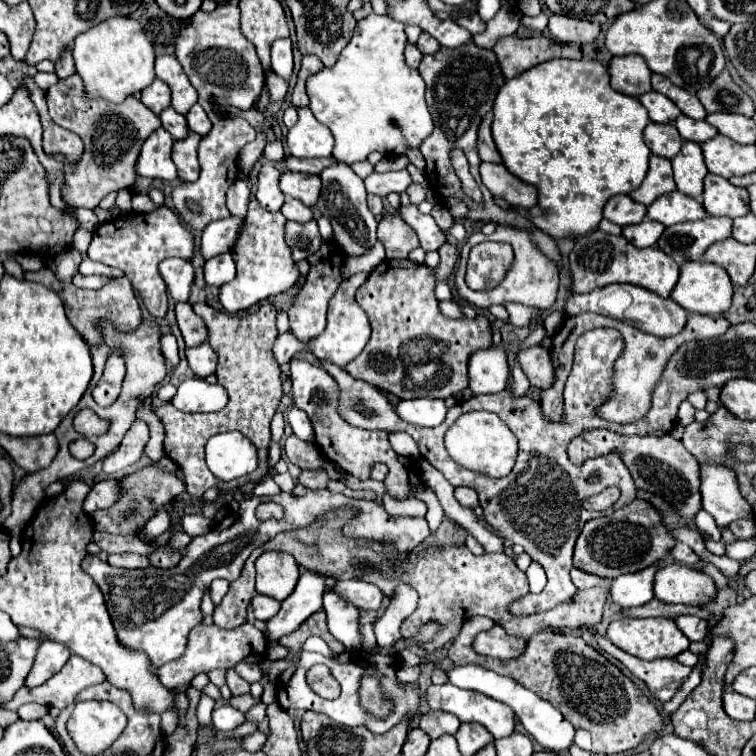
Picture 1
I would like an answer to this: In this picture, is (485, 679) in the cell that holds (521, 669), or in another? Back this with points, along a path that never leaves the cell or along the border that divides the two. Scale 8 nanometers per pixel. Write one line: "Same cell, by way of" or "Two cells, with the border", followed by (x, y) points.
Two cells, with the border (456, 666), (479, 664), (502, 676), (513, 678), (516, 682), (522, 684), (524, 688), (531, 690), (540, 698), (550, 702), (575, 728)

